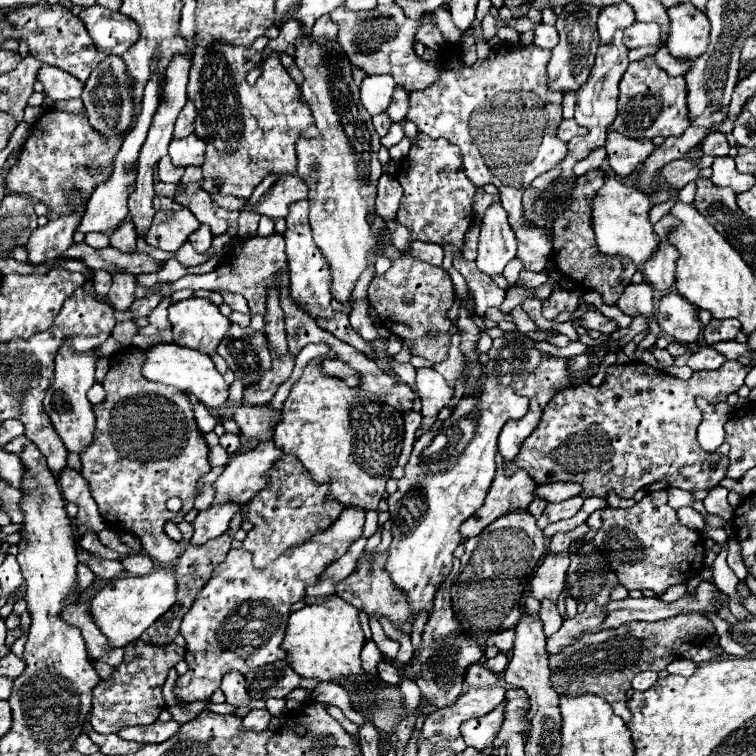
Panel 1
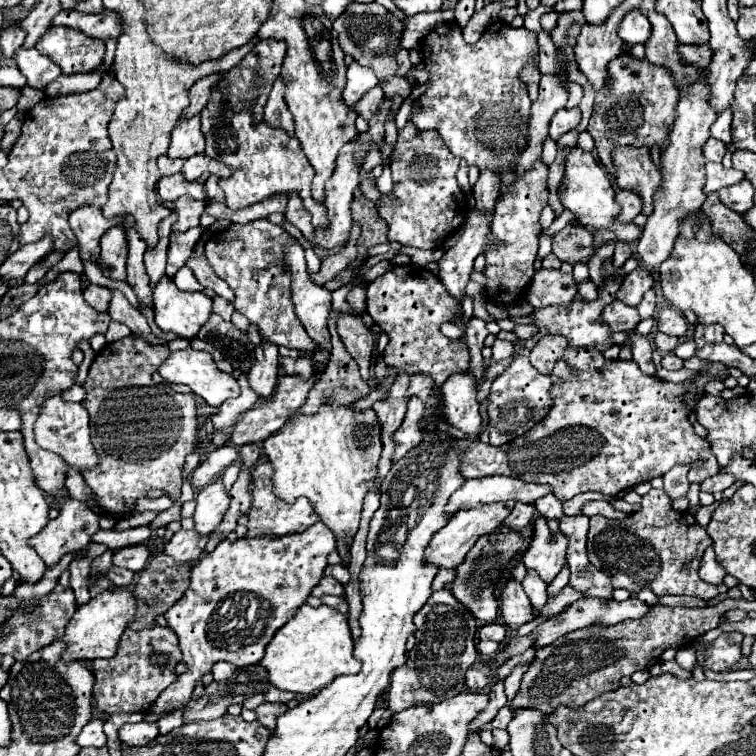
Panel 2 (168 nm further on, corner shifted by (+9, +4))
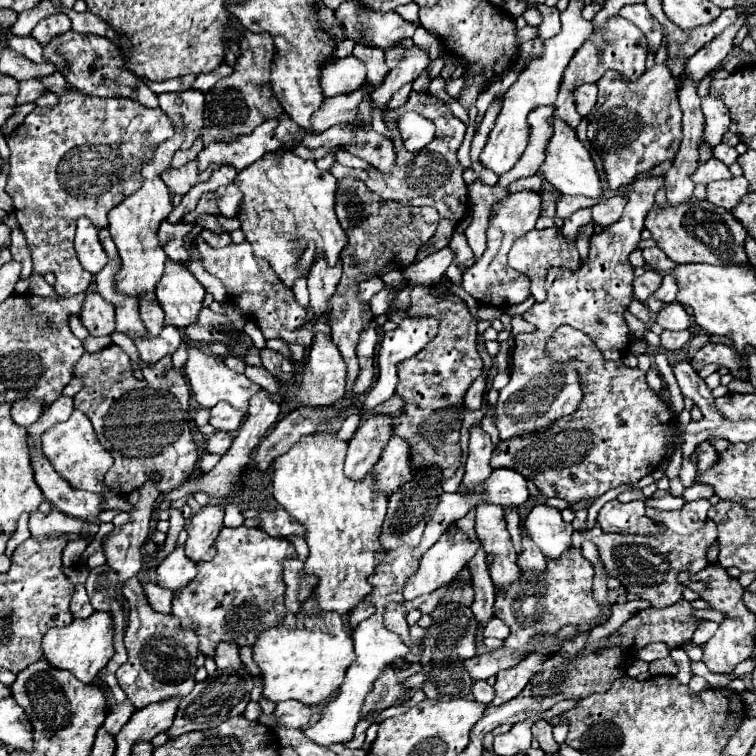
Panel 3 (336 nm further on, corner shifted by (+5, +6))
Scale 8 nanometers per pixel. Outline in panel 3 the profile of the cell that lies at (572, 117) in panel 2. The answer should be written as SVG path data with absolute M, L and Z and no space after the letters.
M622 16L610 18L606 22L606 36L608 36L610 42L604 44L604 46L594 46L590 42L580 46L580 50L576 50L576 54L572 56L572 60L570 60L566 72L564 72L560 92L558 92L558 100L554 102L556 104L554 116L564 120L570 128L576 128L582 120L580 114L576 112L576 104L574 104L574 96L572 96L572 90L578 84L588 82L588 78L600 78L606 70L620 70L624 74L624 78L628 78L628 80L638 78L646 70L644 64L646 64L646 54L648 54L648 42L646 42L646 36L636 26L632 26L632 22L624 20Z

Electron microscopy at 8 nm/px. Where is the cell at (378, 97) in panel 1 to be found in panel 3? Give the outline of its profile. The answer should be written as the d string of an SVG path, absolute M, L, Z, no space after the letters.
M356 56L338 58L322 68L320 84L326 96L350 94L366 82L366 64Z

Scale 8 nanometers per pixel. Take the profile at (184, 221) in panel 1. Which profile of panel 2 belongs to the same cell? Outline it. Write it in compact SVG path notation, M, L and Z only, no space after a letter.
M182 196L180 200L176 200L174 210L178 214L178 222L172 226L172 230L184 232L184 230L190 230L190 228L198 226L200 216L204 212L204 206L206 206L204 200L194 200L190 196Z

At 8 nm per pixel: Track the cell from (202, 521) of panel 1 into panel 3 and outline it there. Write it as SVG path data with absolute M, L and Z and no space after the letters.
M176 546L158 566L158 584L168 590L180 590L198 574L198 564L184 554L184 546Z

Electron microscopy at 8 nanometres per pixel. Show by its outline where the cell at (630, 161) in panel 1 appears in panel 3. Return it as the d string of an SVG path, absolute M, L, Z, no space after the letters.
M668 202L664 206L654 206L646 216L646 228L652 232L652 238L658 242L658 248L664 250L664 254L674 262L712 262L712 264L742 264L748 262L744 254L744 238L746 230L740 226L740 222L734 218L732 212L712 206L710 202L684 202L678 206L670 206Z

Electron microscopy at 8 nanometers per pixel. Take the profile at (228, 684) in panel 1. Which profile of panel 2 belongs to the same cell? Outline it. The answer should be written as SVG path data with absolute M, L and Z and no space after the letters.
M216 662L214 668L212 668L212 674L214 674L214 680L226 680L234 670L236 670L234 664L228 664L228 662Z

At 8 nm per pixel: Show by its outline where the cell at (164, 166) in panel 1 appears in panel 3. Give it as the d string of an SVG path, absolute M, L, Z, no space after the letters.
M196 140L192 144L192 148L188 150L176 150L176 154L172 156L172 168L178 168L178 166L184 166L186 162L192 162L196 158L196 154L202 150L202 140Z

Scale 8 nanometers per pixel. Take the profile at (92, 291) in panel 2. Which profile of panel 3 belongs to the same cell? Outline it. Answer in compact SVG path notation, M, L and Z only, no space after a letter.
M88 292L82 306L82 324L88 328L90 336L110 336L116 330L114 306L100 298L100 294Z

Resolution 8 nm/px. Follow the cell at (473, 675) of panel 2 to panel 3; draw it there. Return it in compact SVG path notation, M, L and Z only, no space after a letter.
M476 680L474 686L472 686L472 696L482 702L482 704L490 704L492 698L494 698L494 688L486 682L486 680Z

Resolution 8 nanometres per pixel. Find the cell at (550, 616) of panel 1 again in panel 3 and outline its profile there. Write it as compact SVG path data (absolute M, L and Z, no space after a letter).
M522 528L522 536L524 536L524 542L522 542L522 554L520 554L520 558L518 558L518 566L520 566L522 570L540 570L540 572L544 572L546 560L544 560L544 556L540 554L538 546L528 540L524 528Z

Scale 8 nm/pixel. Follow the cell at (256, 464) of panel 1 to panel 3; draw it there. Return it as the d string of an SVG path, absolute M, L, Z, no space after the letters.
M206 504L194 518L188 522L188 540L186 554L200 562L208 560L214 554L214 540L224 528L224 508L220 504Z

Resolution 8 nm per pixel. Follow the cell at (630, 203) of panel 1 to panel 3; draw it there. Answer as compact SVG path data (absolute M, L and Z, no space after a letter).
M552 118L554 124L554 136L548 142L546 148L546 160L540 168L540 174L544 174L544 178L560 192L566 196L586 196L586 198L594 198L600 200L604 194L604 186L600 182L600 174L594 166L594 160L586 148L584 142L578 140L576 132L572 128L568 128L564 122L560 122L560 118Z

